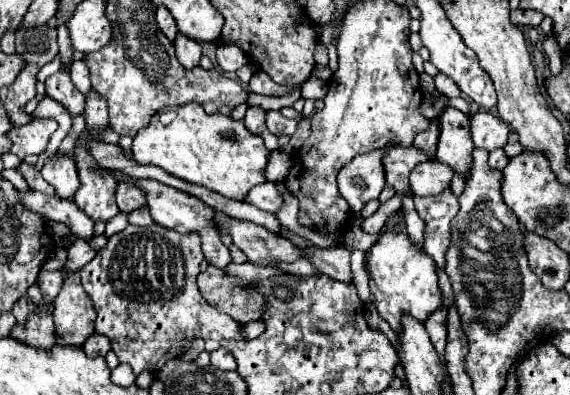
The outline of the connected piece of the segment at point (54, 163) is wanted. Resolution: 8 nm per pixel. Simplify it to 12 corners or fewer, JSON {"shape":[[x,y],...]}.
{"shape":[[56,153],[42,177],[64,199],[80,187],[76,163]]}

